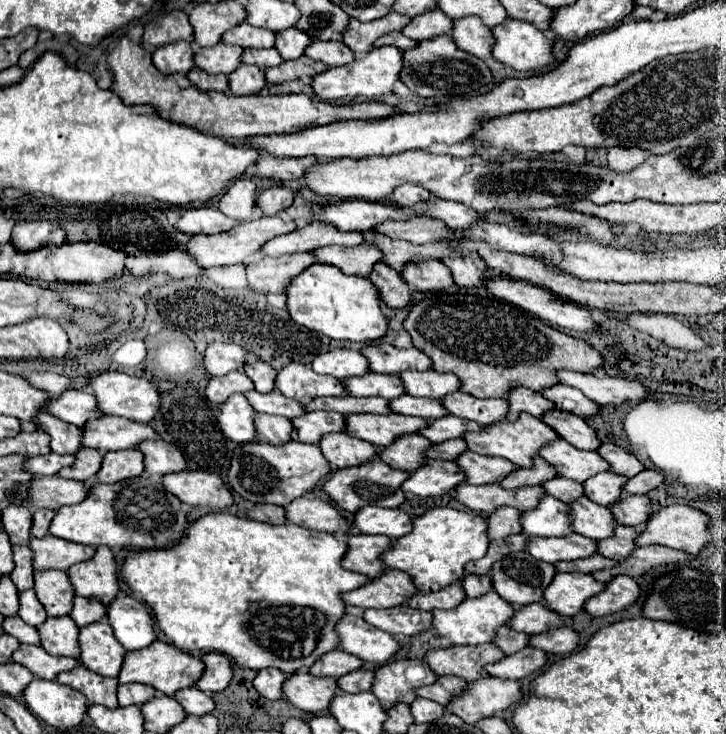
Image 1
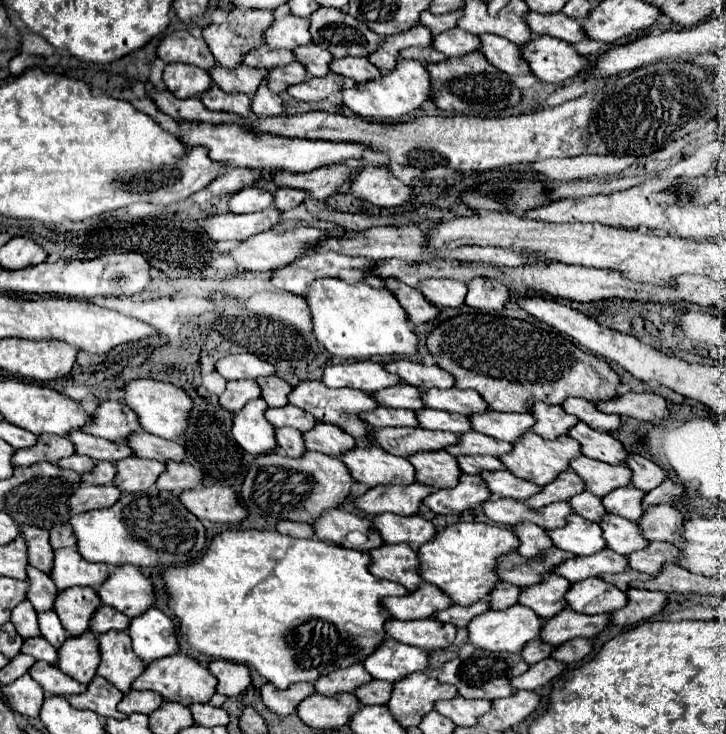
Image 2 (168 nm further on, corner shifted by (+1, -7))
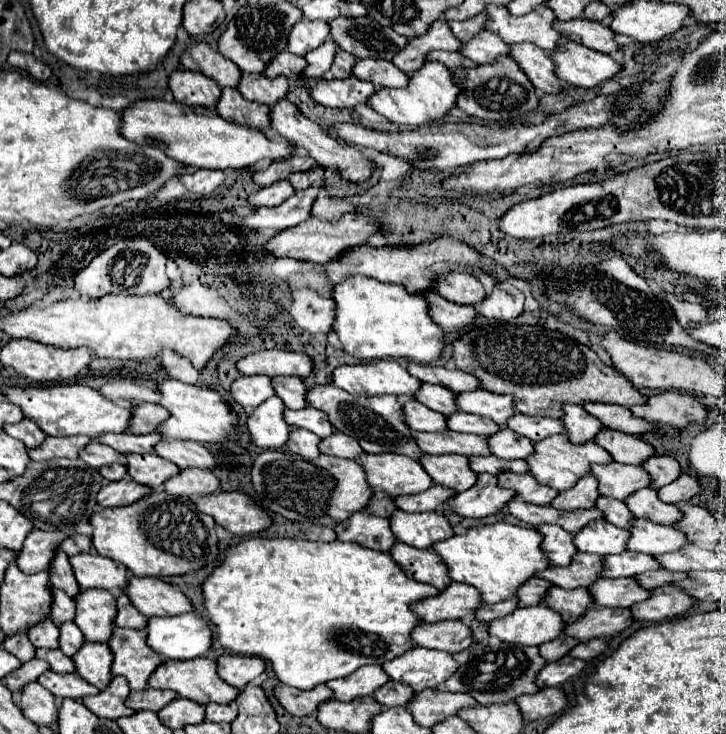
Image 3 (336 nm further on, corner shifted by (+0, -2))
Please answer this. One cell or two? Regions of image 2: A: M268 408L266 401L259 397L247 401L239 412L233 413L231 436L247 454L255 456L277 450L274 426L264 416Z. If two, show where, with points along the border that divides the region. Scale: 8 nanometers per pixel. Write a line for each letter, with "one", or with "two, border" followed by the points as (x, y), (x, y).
A: one

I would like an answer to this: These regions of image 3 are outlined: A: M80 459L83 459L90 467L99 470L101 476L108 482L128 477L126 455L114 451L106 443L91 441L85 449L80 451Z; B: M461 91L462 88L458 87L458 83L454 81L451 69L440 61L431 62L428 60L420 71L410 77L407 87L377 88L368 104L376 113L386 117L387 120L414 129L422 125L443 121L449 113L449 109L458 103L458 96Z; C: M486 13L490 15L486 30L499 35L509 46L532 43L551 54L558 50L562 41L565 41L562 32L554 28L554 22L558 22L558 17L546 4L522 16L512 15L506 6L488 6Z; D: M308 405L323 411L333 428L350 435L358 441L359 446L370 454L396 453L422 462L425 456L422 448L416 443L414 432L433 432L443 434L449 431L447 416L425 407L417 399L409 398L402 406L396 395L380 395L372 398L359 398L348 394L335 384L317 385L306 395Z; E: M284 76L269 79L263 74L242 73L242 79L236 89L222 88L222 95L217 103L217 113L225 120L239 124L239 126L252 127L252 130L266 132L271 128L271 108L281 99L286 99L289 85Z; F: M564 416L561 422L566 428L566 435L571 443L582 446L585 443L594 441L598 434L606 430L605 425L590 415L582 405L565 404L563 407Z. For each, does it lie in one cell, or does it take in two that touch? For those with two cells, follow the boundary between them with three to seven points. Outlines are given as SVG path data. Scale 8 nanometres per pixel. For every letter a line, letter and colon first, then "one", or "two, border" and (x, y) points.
A: two, border (125, 465), (111, 463), (100, 466), (97, 469)
B: one
C: one
D: two, border (403, 406), (403, 419), (413, 432)
E: two, border (236, 87), (248, 100), (261, 102), (269, 107)
F: one

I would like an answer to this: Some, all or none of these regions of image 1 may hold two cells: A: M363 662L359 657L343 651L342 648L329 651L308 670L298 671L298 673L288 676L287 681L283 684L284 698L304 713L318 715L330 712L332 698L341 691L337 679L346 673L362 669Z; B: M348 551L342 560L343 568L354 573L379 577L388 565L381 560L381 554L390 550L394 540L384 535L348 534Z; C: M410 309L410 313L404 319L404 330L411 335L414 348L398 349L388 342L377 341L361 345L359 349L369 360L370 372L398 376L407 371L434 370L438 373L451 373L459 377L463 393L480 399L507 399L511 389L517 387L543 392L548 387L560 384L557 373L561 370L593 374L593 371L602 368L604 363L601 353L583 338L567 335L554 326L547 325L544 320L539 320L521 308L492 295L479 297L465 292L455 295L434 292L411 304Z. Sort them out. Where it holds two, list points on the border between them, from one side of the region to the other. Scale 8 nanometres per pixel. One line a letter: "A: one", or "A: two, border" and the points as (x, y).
A: two, border (307, 671), (315, 676), (332, 676), (336, 679)
B: one
C: two, border (414, 348), (421, 350), (430, 359), (432, 369)

